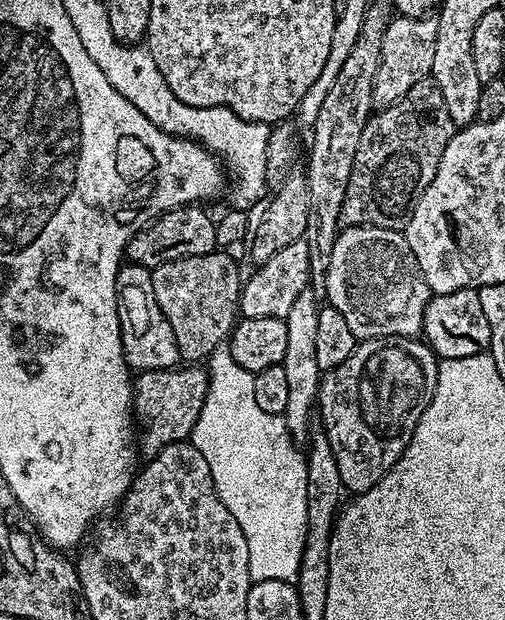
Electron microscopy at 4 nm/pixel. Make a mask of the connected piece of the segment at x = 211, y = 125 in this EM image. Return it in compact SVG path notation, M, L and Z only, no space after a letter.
M187 104L187 120L159 120L157 125L172 136L188 137L221 157L226 167L235 171L235 204L239 210L251 210L259 199L266 197L267 175L267 143L271 136L271 128L259 124L255 120L243 120L228 108L198 108Z

